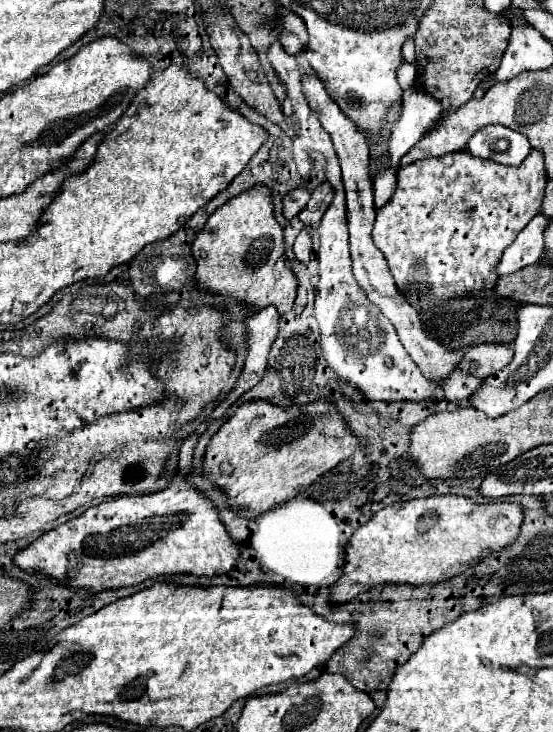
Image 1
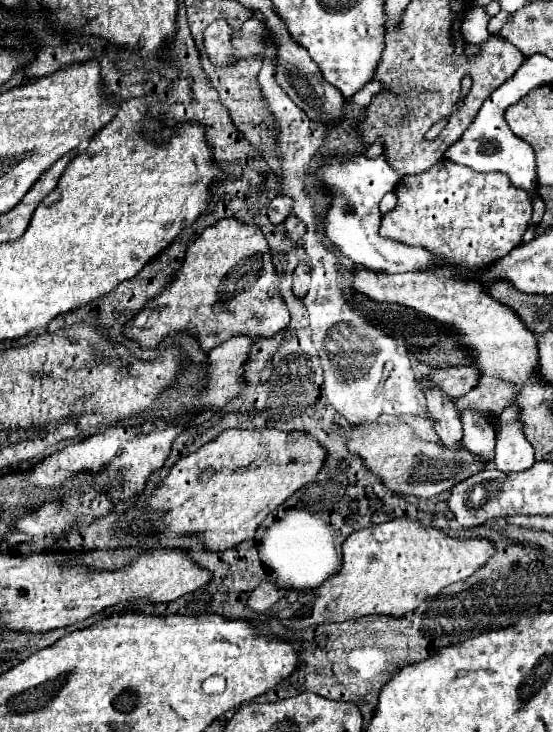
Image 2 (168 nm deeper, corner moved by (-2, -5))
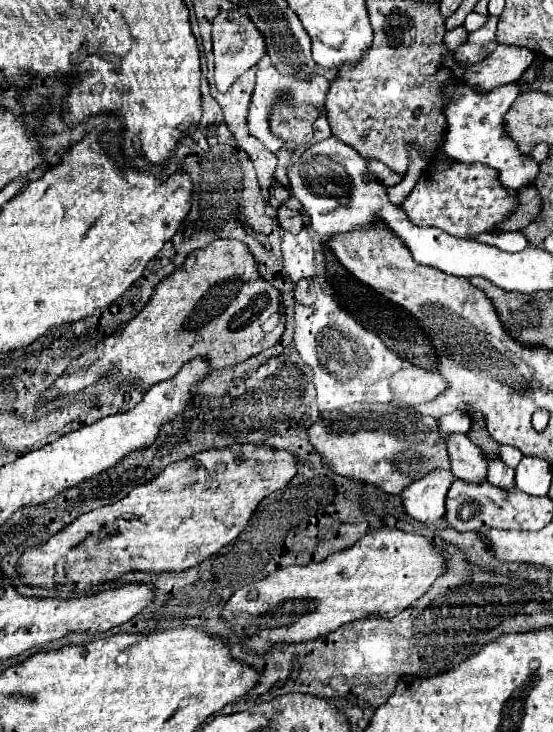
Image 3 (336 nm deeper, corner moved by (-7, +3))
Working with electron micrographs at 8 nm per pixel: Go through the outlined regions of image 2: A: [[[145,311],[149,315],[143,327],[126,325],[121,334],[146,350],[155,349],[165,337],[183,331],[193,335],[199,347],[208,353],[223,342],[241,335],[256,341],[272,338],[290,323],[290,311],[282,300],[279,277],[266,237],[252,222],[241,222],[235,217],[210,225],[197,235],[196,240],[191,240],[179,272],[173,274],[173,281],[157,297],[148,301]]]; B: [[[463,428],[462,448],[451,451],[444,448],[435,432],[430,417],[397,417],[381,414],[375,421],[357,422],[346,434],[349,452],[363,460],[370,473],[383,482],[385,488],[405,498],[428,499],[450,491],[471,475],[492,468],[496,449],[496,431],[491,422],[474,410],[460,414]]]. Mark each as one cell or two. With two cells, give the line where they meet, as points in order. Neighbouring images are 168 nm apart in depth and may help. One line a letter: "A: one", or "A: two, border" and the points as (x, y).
A: one
B: two, border (462, 448), (470, 452), (485, 468)

